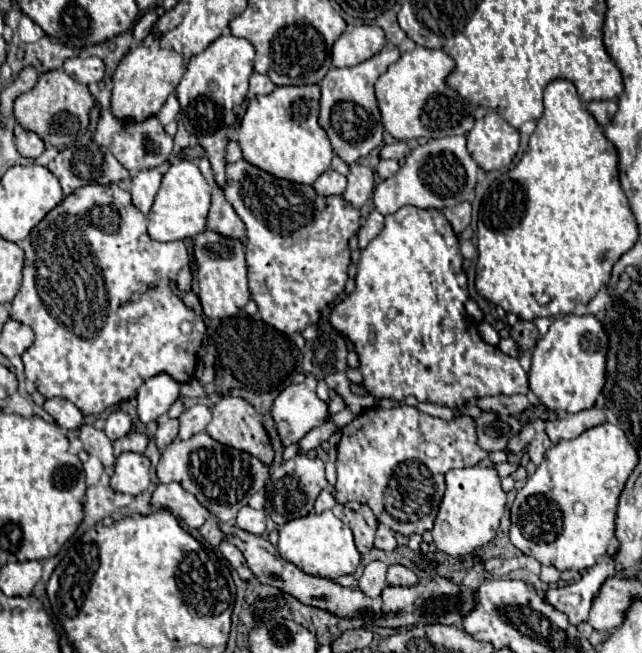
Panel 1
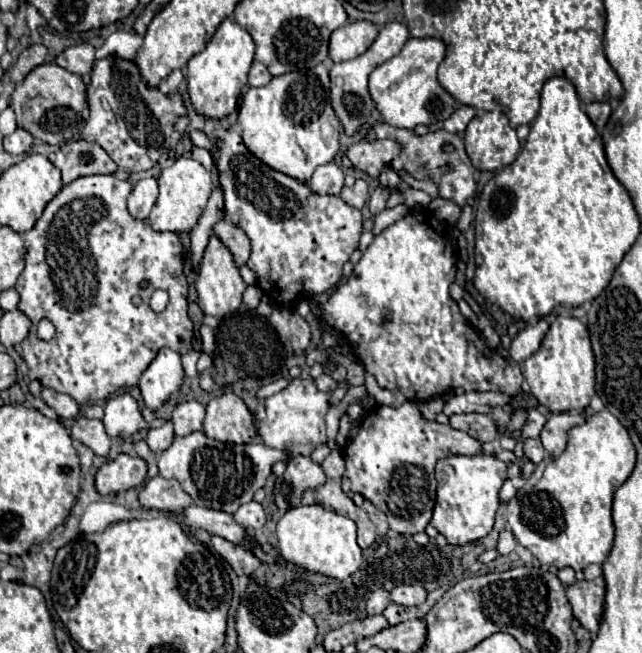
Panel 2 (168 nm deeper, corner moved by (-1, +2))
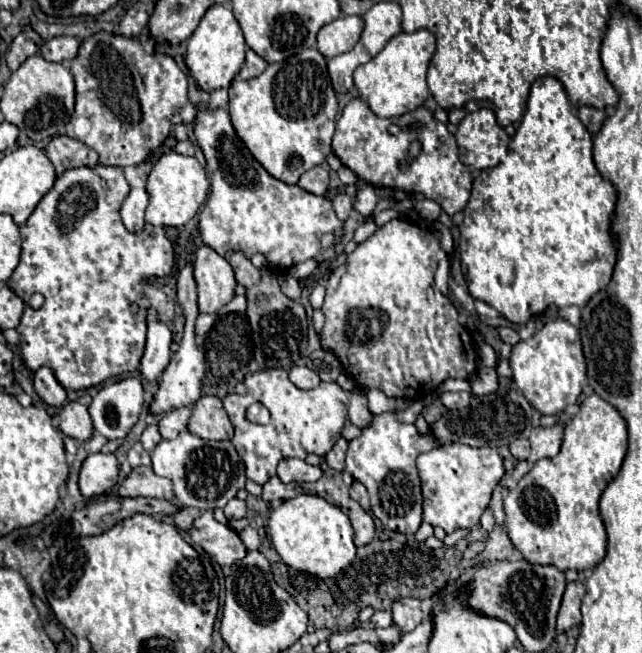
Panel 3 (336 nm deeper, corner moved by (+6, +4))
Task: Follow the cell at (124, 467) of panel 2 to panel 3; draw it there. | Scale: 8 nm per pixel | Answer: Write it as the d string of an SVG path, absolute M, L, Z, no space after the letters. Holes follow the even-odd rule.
M95 452L89 454L79 472L79 490L81 494L91 500L115 488L119 480L119 466L115 454Z

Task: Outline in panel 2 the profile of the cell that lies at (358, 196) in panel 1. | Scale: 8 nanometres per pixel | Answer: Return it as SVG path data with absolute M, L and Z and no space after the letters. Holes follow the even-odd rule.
M358 178L354 186L342 188L340 198L342 198L346 204L354 206L354 208L362 208L364 202L368 200L368 182L366 182L364 178Z

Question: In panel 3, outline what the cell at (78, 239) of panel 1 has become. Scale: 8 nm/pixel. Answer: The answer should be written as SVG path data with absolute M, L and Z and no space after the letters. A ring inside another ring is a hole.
M99 164L99 172L95 168L83 168L83 166L81 168L71 168L71 170L65 170L63 174L57 176L55 186L43 196L43 200L37 204L35 212L21 226L21 236L23 236L21 260L19 260L19 266L13 270L11 278L7 280L7 284L13 288L13 292L17 292L17 296L21 300L25 300L25 310L23 310L21 322L17 326L19 342L21 342L21 354L23 354L23 360L25 360L25 364L27 364L27 368L31 372L39 370L41 366L53 368L57 380L61 382L61 386L65 390L91 388L91 386L97 386L97 384L105 382L111 376L119 376L119 374L125 374L125 372L135 372L139 368L139 360L143 356L143 346L145 346L145 332L147 332L145 316L147 316L147 310L155 308L159 312L161 320L165 320L165 322L171 322L173 314L175 314L175 288L171 288L171 284L167 284L167 276L173 272L173 266L175 266L173 246L165 238L165 230L163 228L147 224L143 232L133 234L133 232L129 232L123 226L121 216L119 216L119 208L121 208L123 200L127 198L129 190L131 188L129 188L129 184L127 184L127 180L123 176L123 170L119 166L103 166L103 164ZM33 292L41 292L45 296L45 302L43 302L43 306L39 310L33 310L29 306L29 298L31 298Z

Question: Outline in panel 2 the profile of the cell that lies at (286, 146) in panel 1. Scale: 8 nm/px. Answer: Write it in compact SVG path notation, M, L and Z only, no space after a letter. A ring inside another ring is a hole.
M320 64L306 72L274 76L268 86L250 88L238 109L244 146L270 168L300 182L310 182L314 170L332 162L338 152L340 122L330 106L328 86L328 70Z

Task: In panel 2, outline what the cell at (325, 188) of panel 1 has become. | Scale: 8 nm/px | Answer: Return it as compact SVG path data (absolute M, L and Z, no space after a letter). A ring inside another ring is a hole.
M336 162L320 166L310 180L310 188L316 194L340 194L342 186L344 186L344 172Z

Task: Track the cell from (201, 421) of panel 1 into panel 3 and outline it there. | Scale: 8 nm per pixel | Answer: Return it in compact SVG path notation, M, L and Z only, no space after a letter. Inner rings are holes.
M175 408L171 412L167 412L161 420L159 420L159 434L163 438L175 438L179 432L183 432L187 428L191 416L191 408Z

